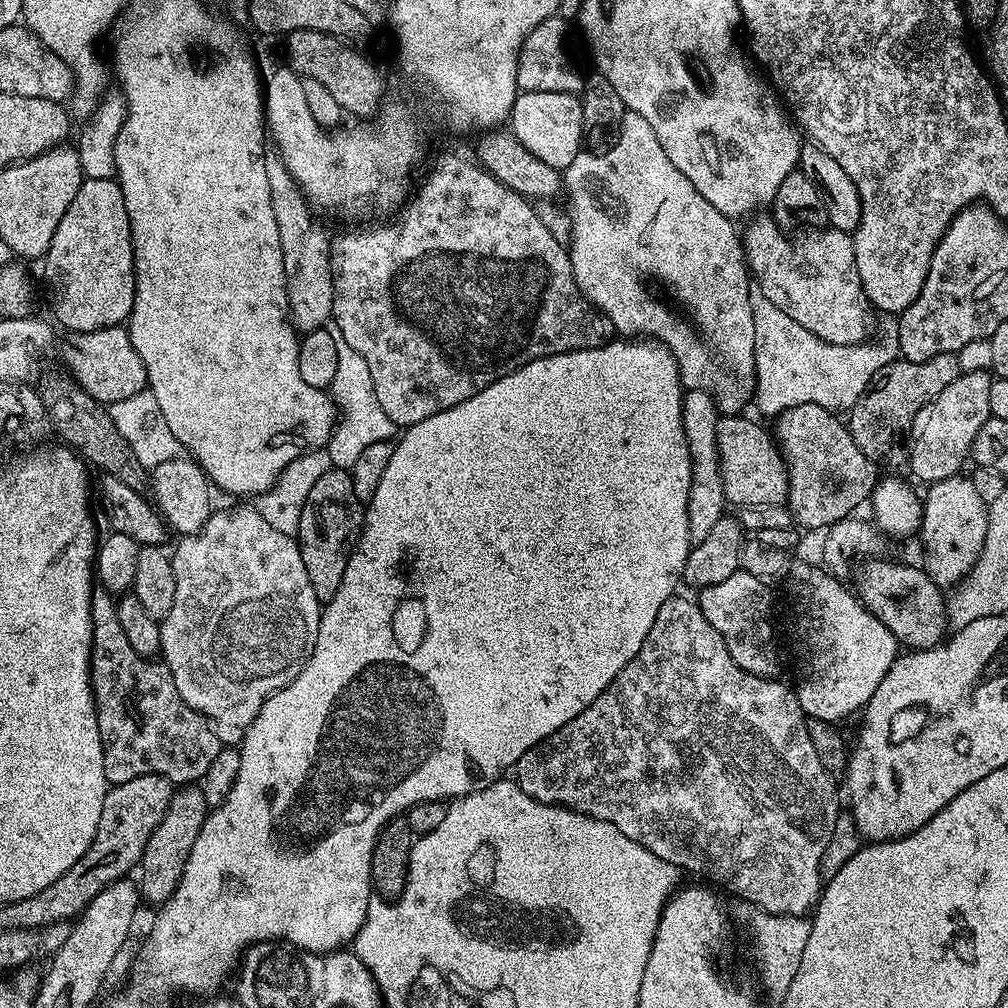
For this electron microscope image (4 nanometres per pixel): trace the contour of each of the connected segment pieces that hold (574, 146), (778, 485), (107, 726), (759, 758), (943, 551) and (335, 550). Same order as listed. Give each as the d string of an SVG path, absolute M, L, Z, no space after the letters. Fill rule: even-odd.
M520 92L512 107L510 131L534 158L557 170L568 168L582 151L586 131L579 95Z
M724 414L716 421L716 441L720 455L720 477L724 499L740 508L782 504L788 498L788 468L773 433L747 420L744 414Z
M96 590L92 593L92 631L94 633L92 638L92 697L96 702L98 728L104 743L104 769L108 783L109 785L121 784L122 782L130 782L130 778L138 778L142 774L158 774L166 777L176 786L195 785L197 782L203 781L204 775L207 774L215 758L218 757L222 747L218 734L212 728L210 720L206 719L198 710L186 706L186 702L182 702L182 694L178 694L178 686L174 686L174 678L168 667L159 659L138 654L138 650L134 650L134 646L130 646L126 634L122 634L122 622L118 622L116 603L117 601L103 590Z
M683 594L672 596L658 610L658 618L654 618L654 626L650 626L650 634L646 634L646 642L642 642L642 650L626 662L624 669L566 726L562 726L550 738L546 738L538 746L526 750L515 766L514 779L530 798L543 804L558 804L561 808L572 808L587 816L598 818L602 822L610 822L626 834L634 842L646 846L652 854L658 854L675 868L697 872L705 876L713 885L721 884L728 892L737 892L744 900L749 900L753 909L768 912L771 916L807 917L816 907L822 891L822 861L826 854L826 846L832 840L832 831L836 825L838 809L836 809L836 788L832 777L818 762L818 753L810 743L808 720L802 706L798 702L795 691L791 687L779 684L779 679L766 676L755 676L742 670L730 658L730 650L726 650L726 642L706 622L706 614L702 614L699 603L695 599L687 600Z
M964 474L939 480L929 485L926 491L922 500L923 522L918 533L927 554L922 566L936 585L948 590L964 579L980 557L989 525L988 505L975 491L971 477Z
M331 467L328 473L319 478L306 498L298 543L310 586L314 586L314 594L322 602L338 594L338 582L342 582L348 556L364 528L364 510L365 505L361 504L358 494L354 494L351 471L336 467Z

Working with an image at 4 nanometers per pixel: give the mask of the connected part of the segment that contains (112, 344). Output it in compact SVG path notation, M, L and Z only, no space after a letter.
M117 326L90 330L89 332L68 332L64 340L64 360L68 363L67 371L80 387L86 390L97 402L105 406L121 402L124 398L131 398L148 388L148 375L142 358L138 358L138 350L134 350L134 342L130 342L127 327Z

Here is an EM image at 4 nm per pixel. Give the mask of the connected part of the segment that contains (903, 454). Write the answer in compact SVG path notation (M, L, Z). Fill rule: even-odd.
M950 352L938 354L926 362L897 358L882 366L846 416L850 434L854 442L858 442L858 450L862 450L862 454L866 454L866 458L877 466L889 464L892 470L900 470L896 468L903 464L905 467L910 460L908 443L918 410L934 402L934 398L938 398L938 394L942 394L942 390L946 390L946 386L950 386L950 382L954 382L960 374L959 358Z

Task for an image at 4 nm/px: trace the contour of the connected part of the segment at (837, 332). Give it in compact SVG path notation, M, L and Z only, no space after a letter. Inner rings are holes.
M771 215L760 216L748 229L743 229L742 243L744 260L755 287L793 324L813 332L822 340L832 344L854 344L865 339L864 291L858 278L858 266L854 262L852 237L847 232L831 226L820 226L808 230L805 236L796 236L791 240L789 233L781 229Z

